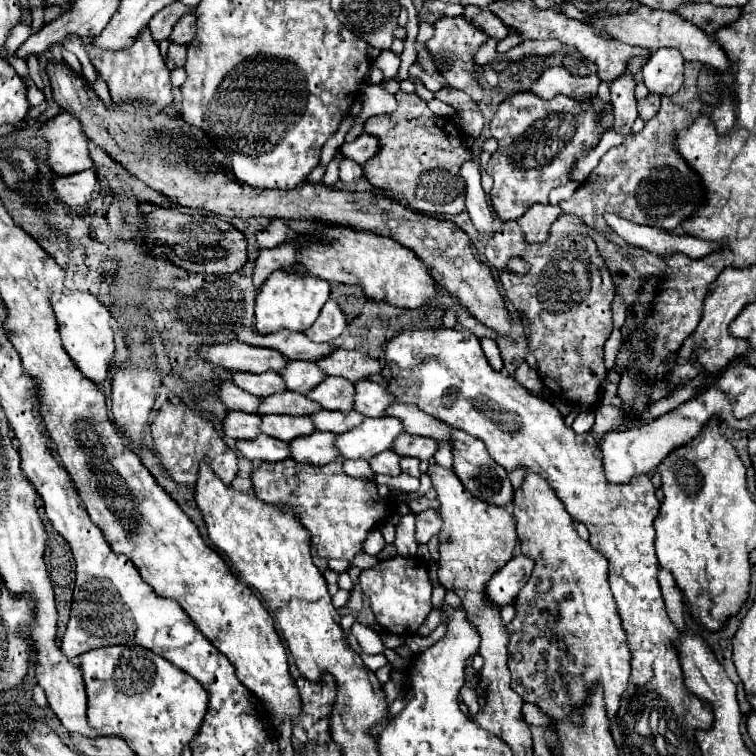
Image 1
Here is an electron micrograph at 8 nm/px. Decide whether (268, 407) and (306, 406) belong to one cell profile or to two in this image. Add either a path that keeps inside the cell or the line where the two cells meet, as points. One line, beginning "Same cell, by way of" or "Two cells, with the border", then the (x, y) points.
Same cell, by way of (287, 408)

